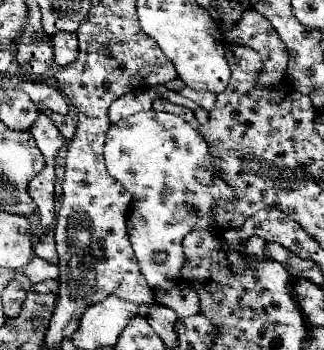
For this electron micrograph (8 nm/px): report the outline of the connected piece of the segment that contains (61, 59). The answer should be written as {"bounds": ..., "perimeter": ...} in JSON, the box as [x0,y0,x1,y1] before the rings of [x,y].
{"bounds":[51,30,77,66],"perimeter":[[[59,30],[51,36],[53,50],[55,50],[55,62],[59,66],[67,66],[77,56],[77,34],[69,34],[65,30]]]}

